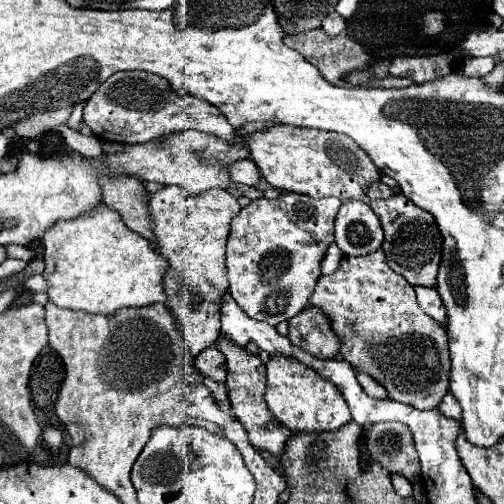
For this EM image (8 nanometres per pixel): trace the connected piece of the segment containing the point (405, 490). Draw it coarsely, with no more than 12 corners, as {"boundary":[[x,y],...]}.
{"boundary":[[392,474],[392,484],[402,498],[412,494],[412,484],[400,474]]}

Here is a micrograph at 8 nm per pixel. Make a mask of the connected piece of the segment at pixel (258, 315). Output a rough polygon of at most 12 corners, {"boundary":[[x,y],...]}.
{"boundary":[[338,198],[252,200],[230,222],[232,298],[272,326],[308,306]]}

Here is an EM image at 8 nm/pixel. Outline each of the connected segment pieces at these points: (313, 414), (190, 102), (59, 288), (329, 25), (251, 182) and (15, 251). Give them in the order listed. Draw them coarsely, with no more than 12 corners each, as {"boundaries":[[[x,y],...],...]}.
{"boundaries":[[[272,354],[266,404],[292,434],[352,420],[332,382]],[[144,70],[116,72],[84,106],[96,138],[182,130],[224,140],[220,110]],[[106,206],[42,238],[60,308],[164,304],[168,262]],[[338,12],[324,18],[322,30],[328,36],[342,34],[346,20]],[[250,160],[230,166],[230,176],[246,186],[260,184],[260,168]],[[10,244],[8,256],[26,260],[34,258],[30,248]]]}

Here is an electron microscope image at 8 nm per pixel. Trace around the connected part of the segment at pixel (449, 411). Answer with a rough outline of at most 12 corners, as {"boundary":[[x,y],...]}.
{"boundary":[[444,398],[438,410],[444,416],[460,420],[460,404],[454,398]]}

